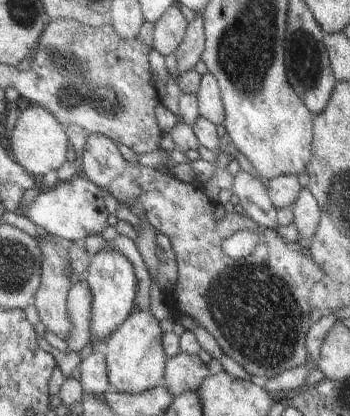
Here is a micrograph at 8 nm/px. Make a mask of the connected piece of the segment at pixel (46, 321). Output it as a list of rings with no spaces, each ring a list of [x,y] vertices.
[[[37,228],[36,230],[39,235],[36,239],[33,239],[33,241],[35,242],[35,245],[40,253],[40,276],[36,292],[34,293],[32,299],[32,304],[38,313],[38,321],[41,322],[41,325],[43,325],[44,329],[52,331],[62,340],[67,335],[67,332],[71,332],[70,321],[68,320],[68,315],[66,314],[66,293],[70,288],[73,279],[72,277],[63,275],[63,267],[65,267],[65,264],[69,262],[67,243],[61,241],[61,239],[55,237],[54,235],[46,234],[45,232],[39,233],[39,229]]]

